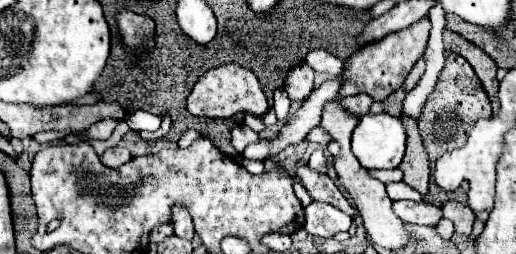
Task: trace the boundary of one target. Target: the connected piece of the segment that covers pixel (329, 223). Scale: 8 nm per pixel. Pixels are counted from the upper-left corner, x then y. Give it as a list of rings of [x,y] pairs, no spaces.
[[[309,203],[305,207],[305,229],[317,237],[333,237],[339,231],[347,231],[351,227],[351,217],[339,211],[329,203]]]

